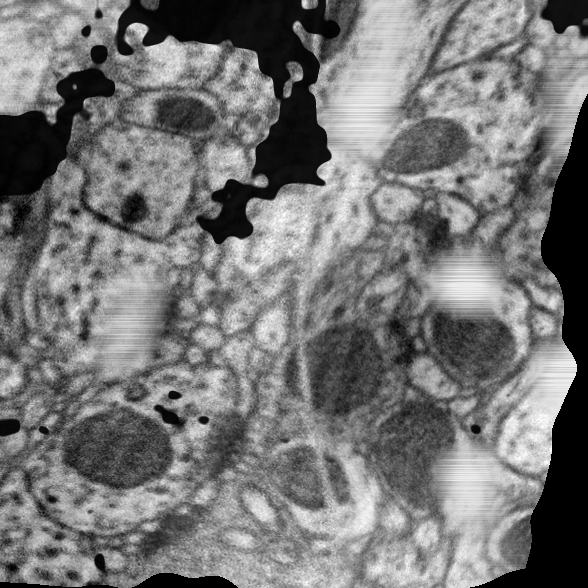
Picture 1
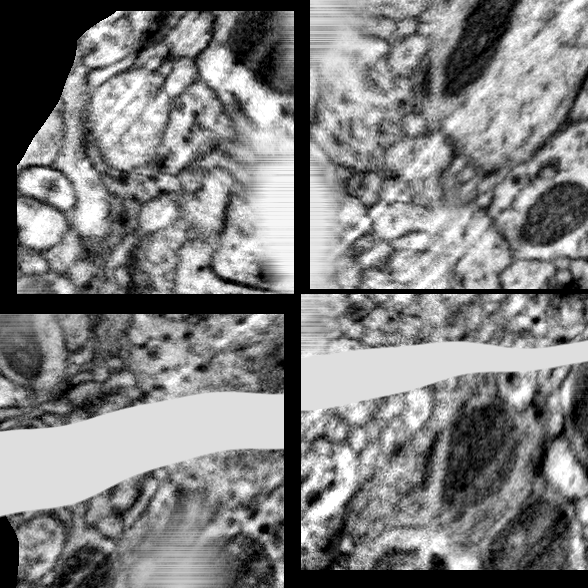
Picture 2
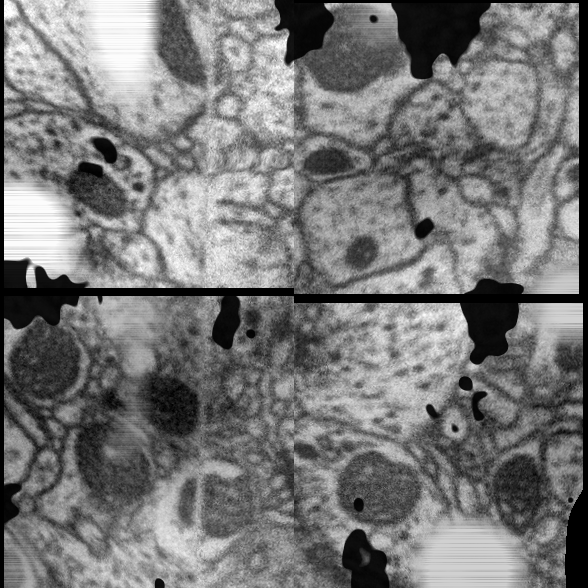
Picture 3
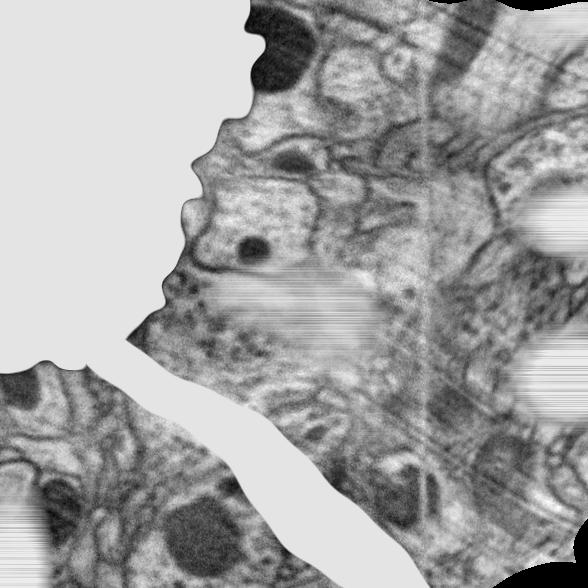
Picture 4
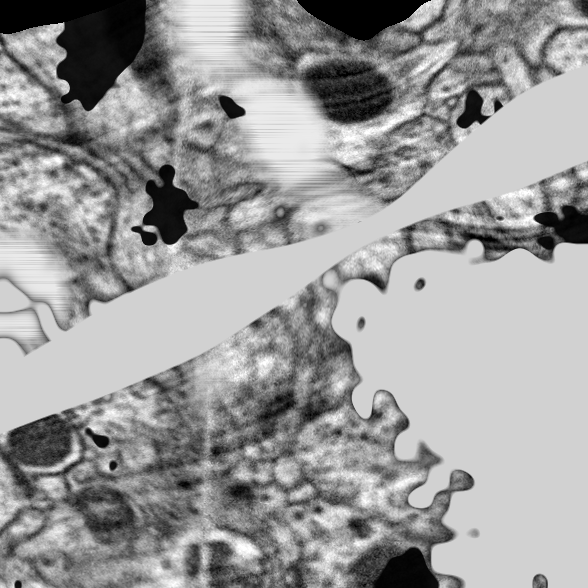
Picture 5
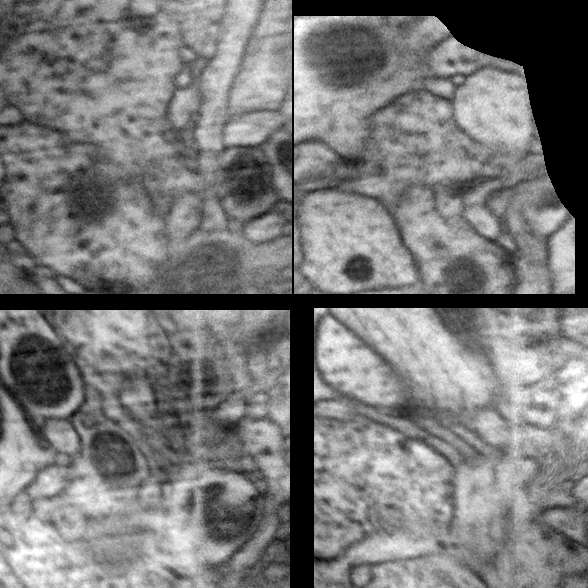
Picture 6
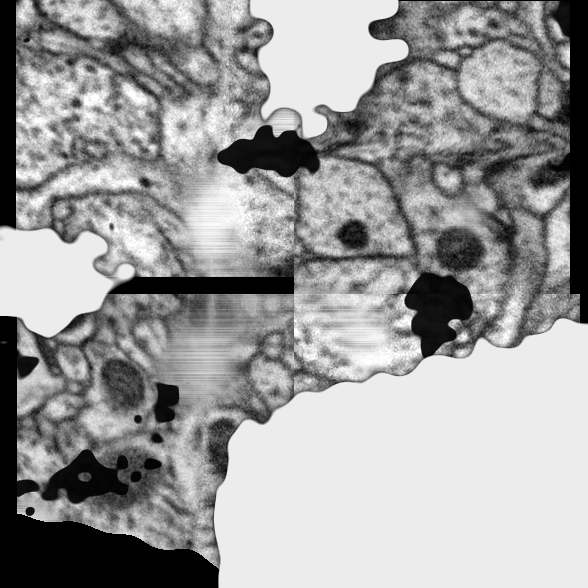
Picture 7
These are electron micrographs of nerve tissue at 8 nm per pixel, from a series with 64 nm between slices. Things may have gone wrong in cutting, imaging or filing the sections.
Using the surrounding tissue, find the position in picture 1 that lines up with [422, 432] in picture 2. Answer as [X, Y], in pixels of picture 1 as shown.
[280, 355]

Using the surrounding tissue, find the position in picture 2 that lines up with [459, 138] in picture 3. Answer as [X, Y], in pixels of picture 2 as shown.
[176, 149]

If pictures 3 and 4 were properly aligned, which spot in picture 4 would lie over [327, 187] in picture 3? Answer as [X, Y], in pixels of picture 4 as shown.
[292, 187]

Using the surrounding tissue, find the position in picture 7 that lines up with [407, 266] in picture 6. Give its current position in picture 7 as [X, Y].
[402, 234]

